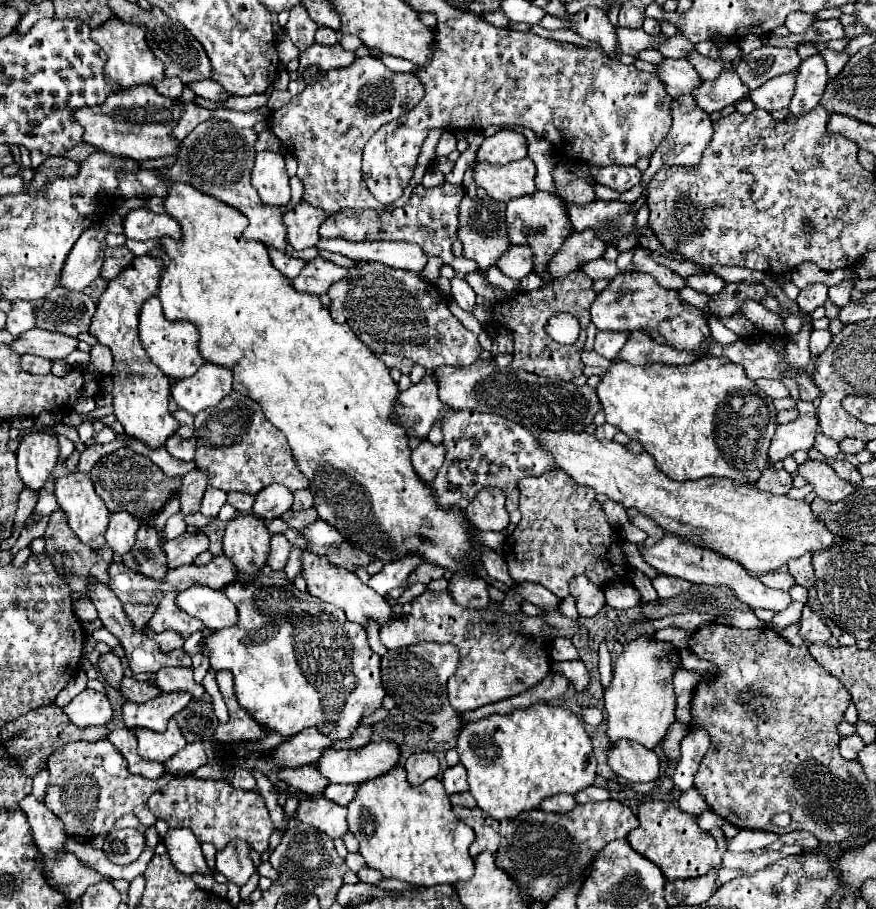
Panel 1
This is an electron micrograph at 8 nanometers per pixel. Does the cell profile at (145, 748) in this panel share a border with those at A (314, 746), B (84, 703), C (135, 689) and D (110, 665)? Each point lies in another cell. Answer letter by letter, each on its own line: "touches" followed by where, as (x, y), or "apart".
A: apart
B: apart
C: apart
D: apart

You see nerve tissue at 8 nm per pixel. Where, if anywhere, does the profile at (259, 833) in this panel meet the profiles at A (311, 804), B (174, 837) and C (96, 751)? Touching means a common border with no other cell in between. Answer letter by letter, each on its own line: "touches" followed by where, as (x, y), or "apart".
A: apart
B: touches (189, 830)
C: touches (151, 795)

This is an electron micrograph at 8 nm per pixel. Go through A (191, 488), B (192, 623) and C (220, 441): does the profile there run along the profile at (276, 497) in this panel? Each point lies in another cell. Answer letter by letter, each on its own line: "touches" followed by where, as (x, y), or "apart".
A: apart
B: apart
C: touches (275, 483)

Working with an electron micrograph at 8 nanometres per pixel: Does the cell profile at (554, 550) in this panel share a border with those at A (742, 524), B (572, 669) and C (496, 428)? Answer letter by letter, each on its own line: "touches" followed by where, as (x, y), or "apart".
A: touches (576, 482)
B: apart
C: touches (529, 476)

